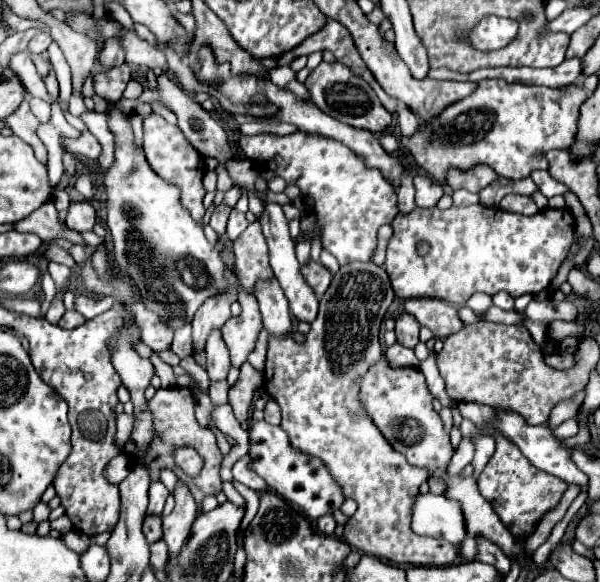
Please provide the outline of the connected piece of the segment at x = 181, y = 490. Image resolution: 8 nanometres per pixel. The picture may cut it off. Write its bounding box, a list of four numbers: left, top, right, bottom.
[163,480,197,556]

